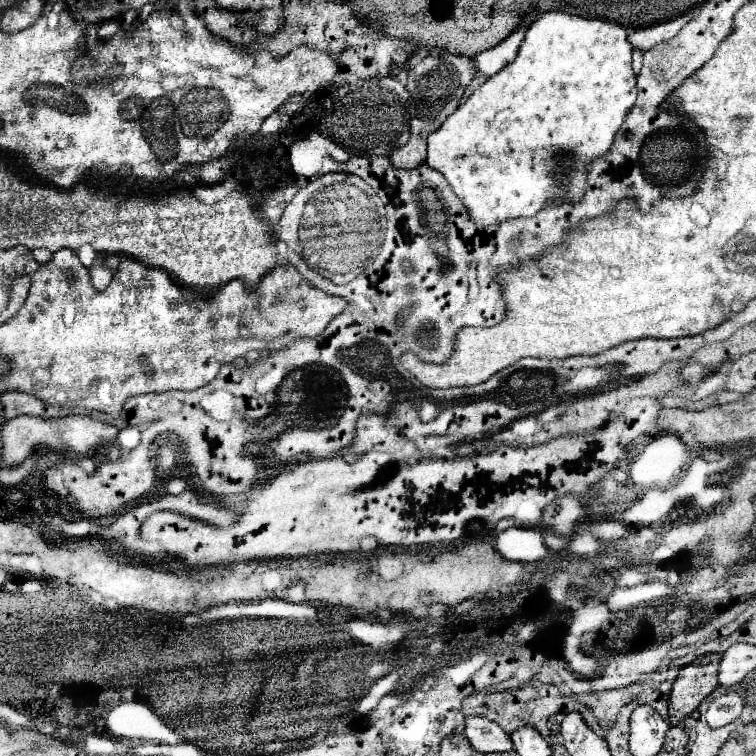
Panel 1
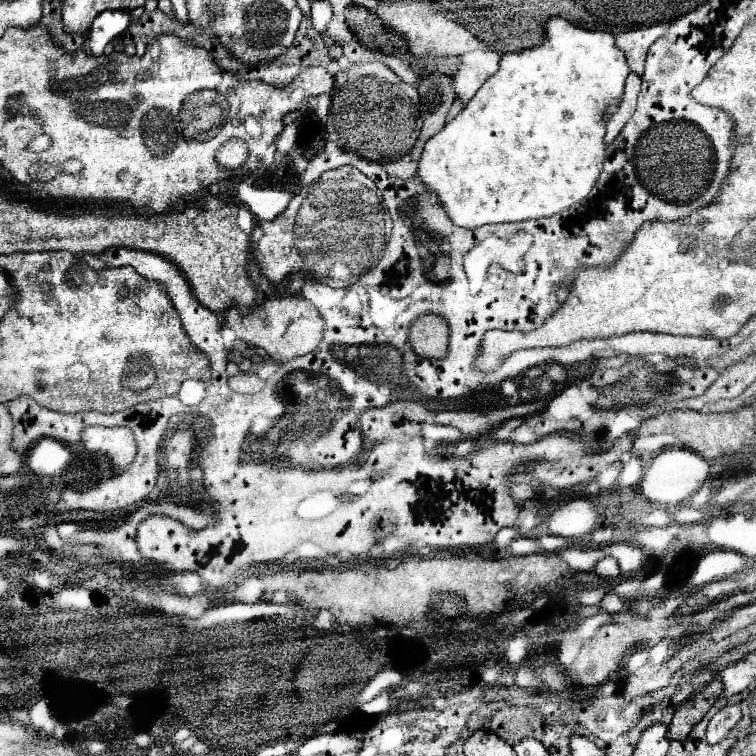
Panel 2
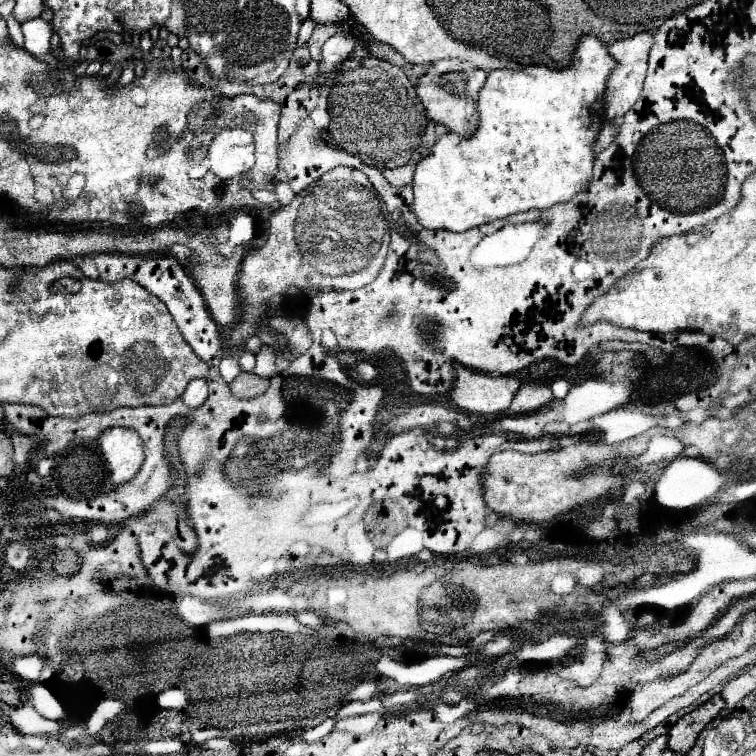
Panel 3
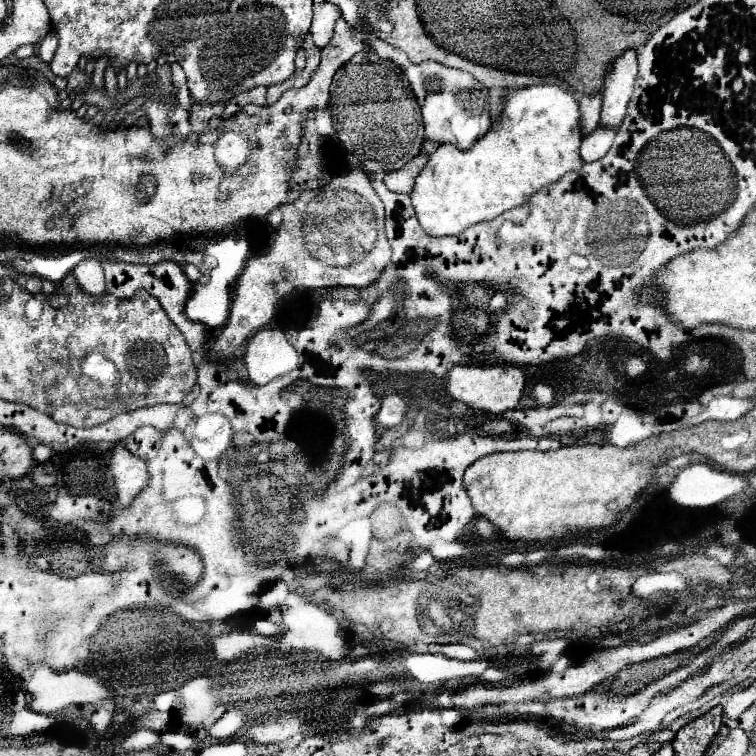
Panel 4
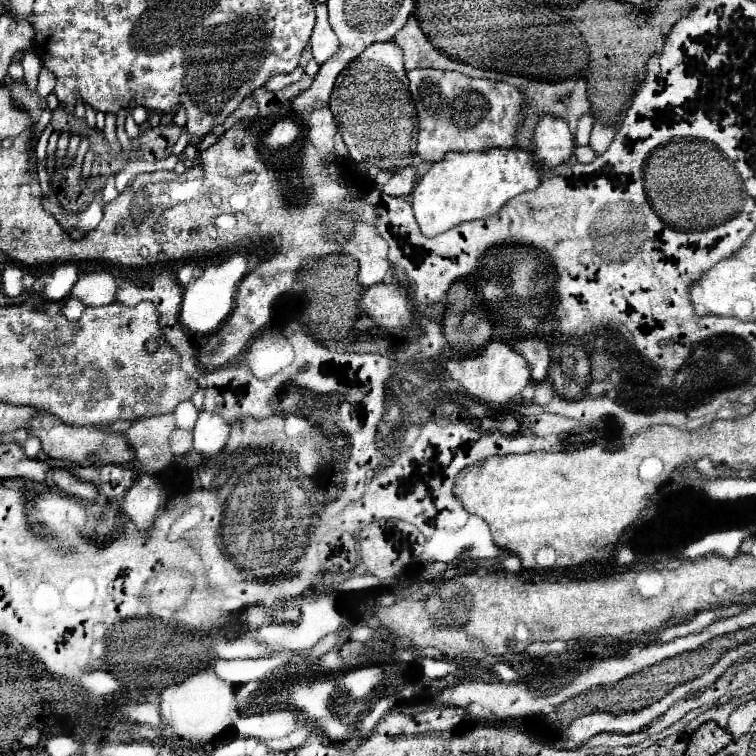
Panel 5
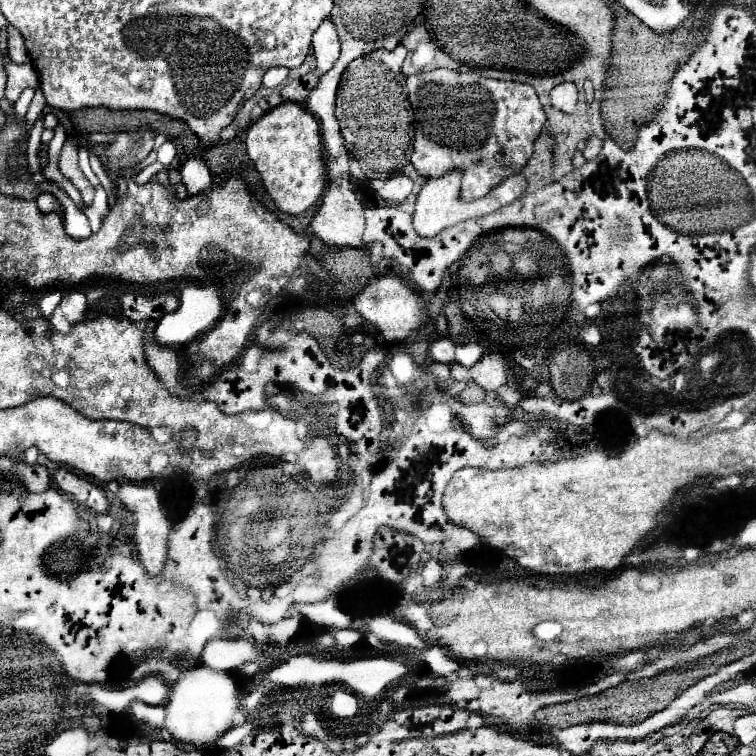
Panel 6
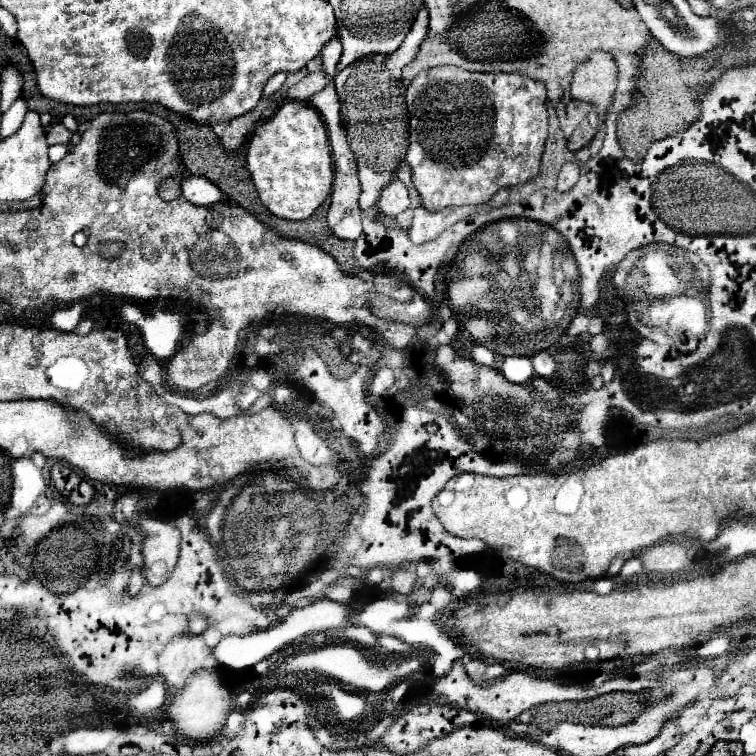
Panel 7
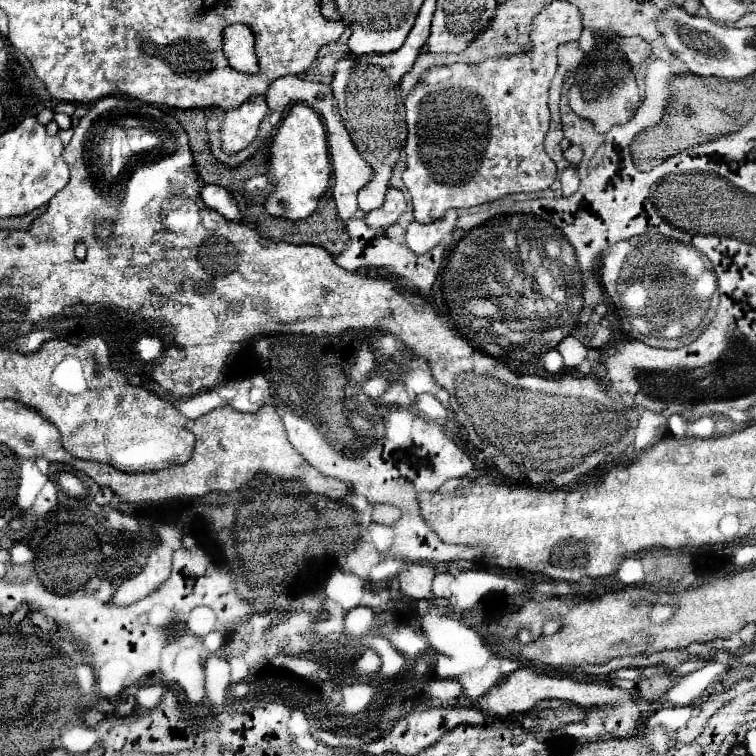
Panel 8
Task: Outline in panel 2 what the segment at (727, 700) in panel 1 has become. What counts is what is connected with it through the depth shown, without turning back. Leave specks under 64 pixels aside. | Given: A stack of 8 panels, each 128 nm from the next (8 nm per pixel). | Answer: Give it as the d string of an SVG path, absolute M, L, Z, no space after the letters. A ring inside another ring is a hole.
M726 704L724 708L720 708L708 722L708 728L706 728L706 740L710 744L716 744L720 742L722 738L728 736L728 732L738 724L742 716L742 710L738 704Z

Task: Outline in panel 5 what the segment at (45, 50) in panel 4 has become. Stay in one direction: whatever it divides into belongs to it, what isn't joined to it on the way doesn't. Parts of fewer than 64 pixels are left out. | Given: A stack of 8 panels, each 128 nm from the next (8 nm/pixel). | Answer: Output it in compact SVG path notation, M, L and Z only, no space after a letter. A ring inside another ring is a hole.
M42 66L42 70L40 70L40 80L38 80L38 94L40 94L40 96L48 96L48 94L54 90L54 86L56 86L54 74L52 74L46 66Z

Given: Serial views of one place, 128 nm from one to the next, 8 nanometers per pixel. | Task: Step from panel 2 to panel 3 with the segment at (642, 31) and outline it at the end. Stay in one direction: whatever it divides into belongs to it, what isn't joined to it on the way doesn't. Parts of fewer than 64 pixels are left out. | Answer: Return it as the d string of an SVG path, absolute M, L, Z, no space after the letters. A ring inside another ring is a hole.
M638 32L634 36L628 36L624 40L616 40L614 44L608 46L608 52L616 58L618 68L612 72L612 78L608 78L608 98L606 98L606 118L616 118L624 116L636 98L640 98L642 84L646 78L646 62L648 62L648 50L652 46L654 32Z

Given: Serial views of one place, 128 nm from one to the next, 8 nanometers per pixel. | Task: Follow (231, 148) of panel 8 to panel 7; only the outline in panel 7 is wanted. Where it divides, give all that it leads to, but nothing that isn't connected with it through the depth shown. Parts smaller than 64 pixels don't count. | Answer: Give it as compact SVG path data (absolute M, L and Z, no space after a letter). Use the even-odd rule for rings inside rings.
M276 72L276 76L272 76L272 78L266 82L266 86L264 86L264 96L268 98L268 96L272 96L276 90L280 90L280 86L284 84L284 80L286 80L286 72Z

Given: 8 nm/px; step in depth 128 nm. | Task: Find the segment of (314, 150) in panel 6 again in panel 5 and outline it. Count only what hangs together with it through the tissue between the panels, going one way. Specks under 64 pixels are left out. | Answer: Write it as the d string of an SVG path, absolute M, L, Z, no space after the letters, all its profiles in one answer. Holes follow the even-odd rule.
M284 118L280 122L276 122L262 138L262 144L268 146L270 150L280 150L284 146L290 146L292 142L296 142L302 134L302 128L298 122L294 122L292 118Z

